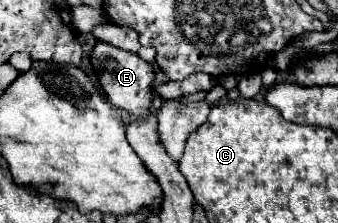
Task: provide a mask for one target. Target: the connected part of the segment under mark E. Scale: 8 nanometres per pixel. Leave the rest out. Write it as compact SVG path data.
M96 43L94 53L92 53L92 65L98 73L98 79L100 79L104 93L110 97L110 103L114 107L126 111L134 119L150 115L152 85L154 85L154 69L150 63L142 61L136 53L122 51L118 47L108 45L108 43Z

